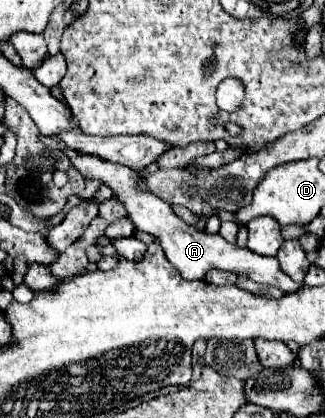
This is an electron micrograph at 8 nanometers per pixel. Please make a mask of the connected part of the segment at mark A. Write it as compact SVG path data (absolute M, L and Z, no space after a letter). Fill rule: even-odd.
M64 151L64 153L68 155L68 159L74 163L74 167L84 177L98 179L114 191L114 197L120 199L126 205L126 209L130 213L130 219L134 221L136 229L142 231L142 233L148 233L148 235L152 235L154 239L160 241L160 245L166 253L166 259L180 271L182 277L190 279L190 281L202 281L206 277L206 271L224 269L224 271L232 271L232 273L238 273L238 275L246 275L256 283L278 287L282 293L294 293L294 291L302 289L300 283L294 283L286 273L280 271L276 257L262 257L258 253L252 253L250 249L242 249L238 245L228 243L220 235L208 235L206 231L198 231L192 225L184 223L180 217L174 215L172 207L166 201L162 201L160 197L156 197L150 191L140 187L142 181L144 181L142 173L132 171L130 167L122 167L122 165L116 165L116 163L94 159L90 155L82 155L78 151Z

